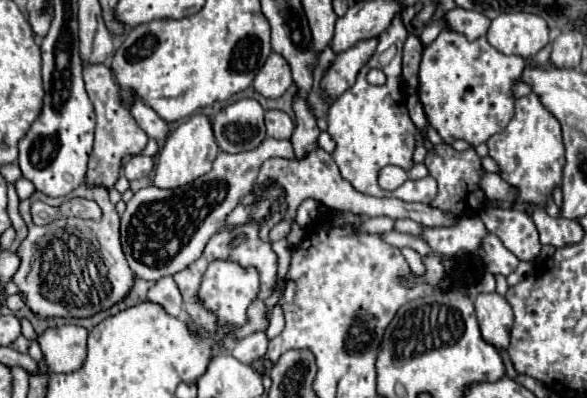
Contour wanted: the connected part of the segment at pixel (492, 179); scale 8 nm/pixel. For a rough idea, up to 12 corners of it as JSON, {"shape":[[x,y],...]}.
{"shape":[[483,173],[481,187],[487,199],[515,199],[497,173]]}

